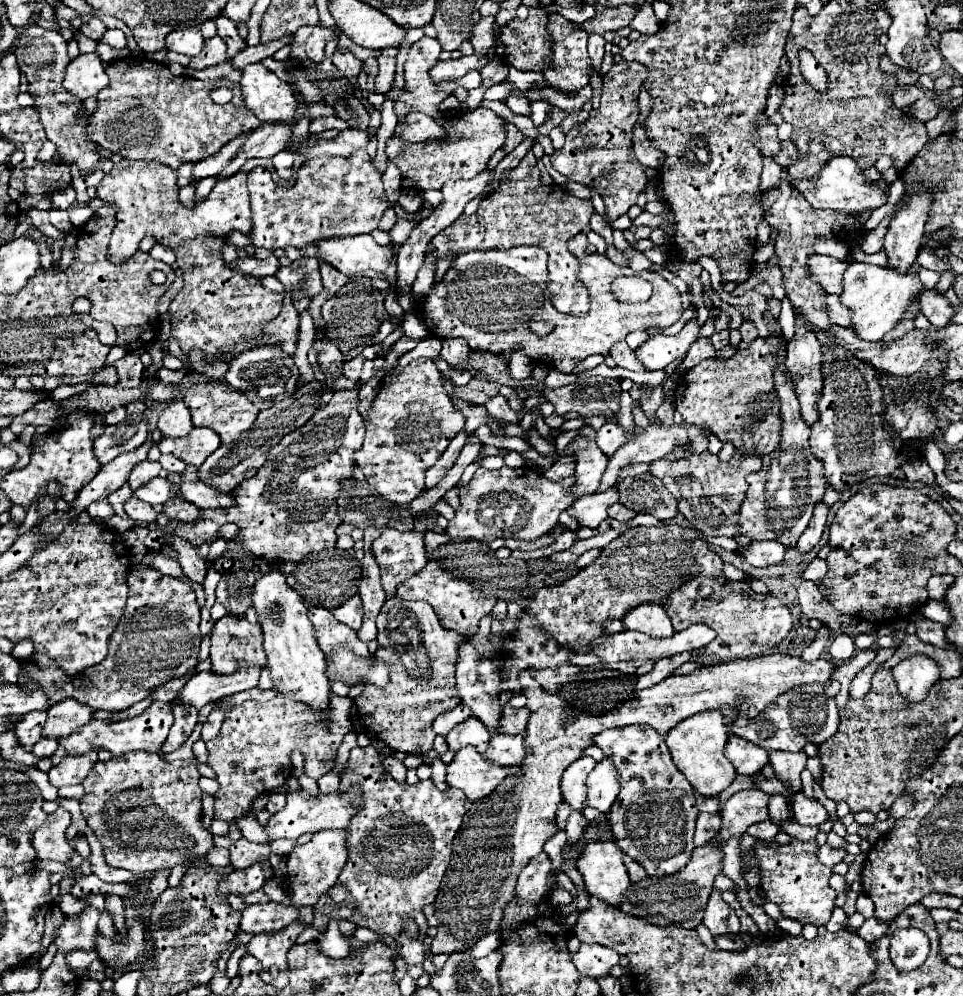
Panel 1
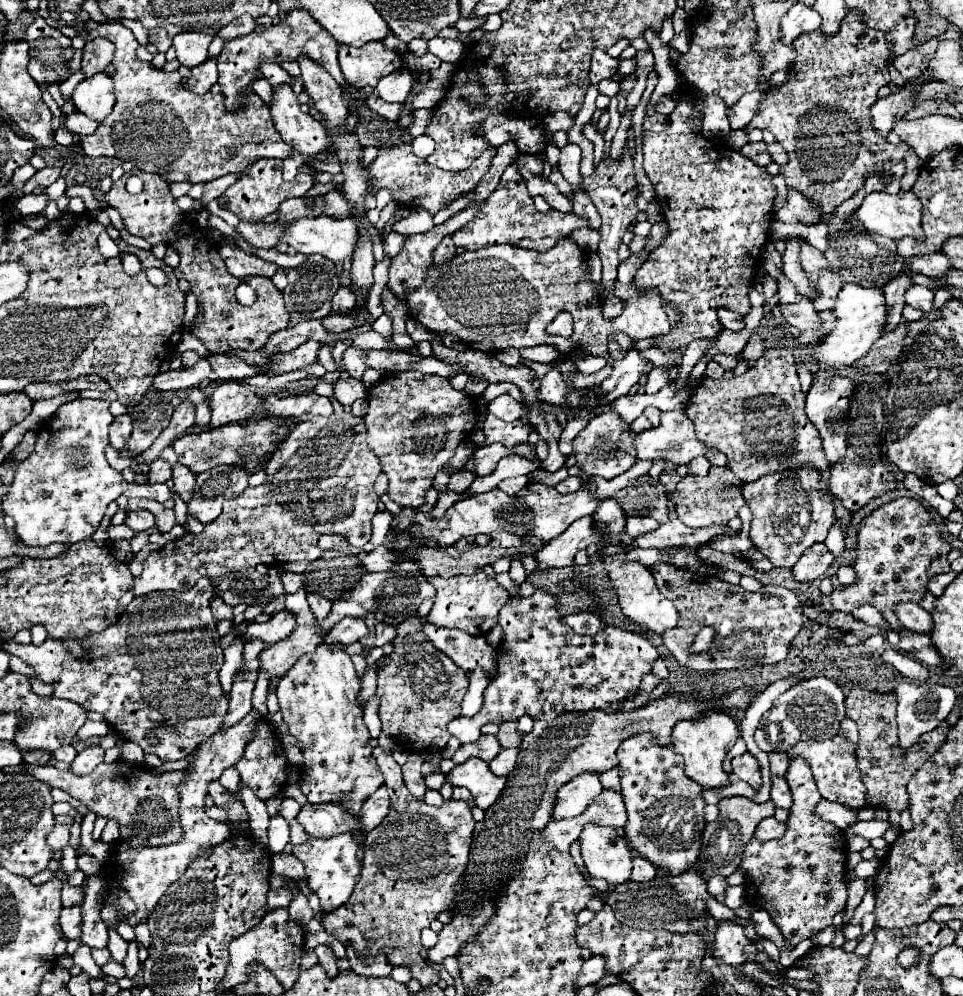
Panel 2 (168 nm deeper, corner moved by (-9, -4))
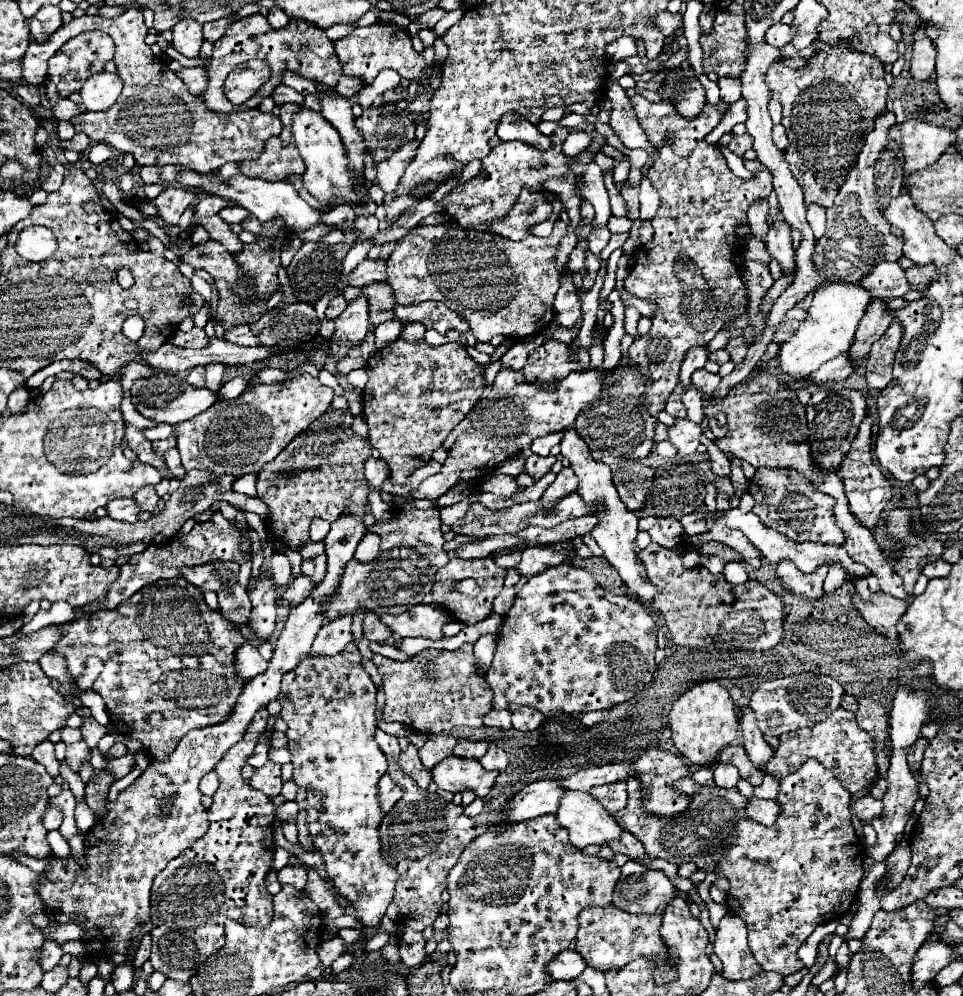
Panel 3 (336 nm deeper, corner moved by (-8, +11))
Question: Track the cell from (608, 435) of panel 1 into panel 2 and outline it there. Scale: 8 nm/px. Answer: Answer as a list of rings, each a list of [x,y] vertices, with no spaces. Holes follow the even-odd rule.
[[[668,411],[668,415],[670,417],[666,417],[666,423],[660,427],[634,435],[638,459],[668,459],[676,465],[686,465],[706,451],[718,453],[718,450],[706,447],[700,439],[696,439],[694,423],[686,417],[684,411]]]

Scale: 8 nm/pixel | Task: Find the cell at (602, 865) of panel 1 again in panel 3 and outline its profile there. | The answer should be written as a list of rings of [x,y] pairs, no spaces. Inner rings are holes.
[[[565,792],[555,816],[557,824],[569,832],[569,840],[577,848],[589,844],[601,846],[621,836],[621,826],[589,792]]]

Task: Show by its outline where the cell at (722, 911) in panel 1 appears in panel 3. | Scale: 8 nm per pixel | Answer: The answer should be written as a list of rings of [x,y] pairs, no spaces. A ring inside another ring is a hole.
[[[727,914],[717,928],[715,954],[719,956],[723,968],[721,974],[727,980],[745,980],[759,974],[763,968],[753,960],[747,944],[747,928],[743,920]]]

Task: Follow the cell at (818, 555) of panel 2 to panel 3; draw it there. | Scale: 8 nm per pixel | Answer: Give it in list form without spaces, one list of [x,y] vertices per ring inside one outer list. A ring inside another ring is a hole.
[[[779,562],[777,564],[777,578],[781,580],[781,586],[803,598],[803,600],[821,600],[823,598],[823,580],[827,574],[827,566],[821,566],[817,572],[813,574],[803,574],[801,570],[795,568],[793,562]]]

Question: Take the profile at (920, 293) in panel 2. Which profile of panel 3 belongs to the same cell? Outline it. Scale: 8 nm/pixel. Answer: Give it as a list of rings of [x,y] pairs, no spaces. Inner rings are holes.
[[[897,262],[877,264],[867,276],[863,276],[859,280],[859,284],[867,292],[871,292],[871,298],[879,298],[879,300],[897,298],[911,290],[909,282],[905,278],[905,272]]]

